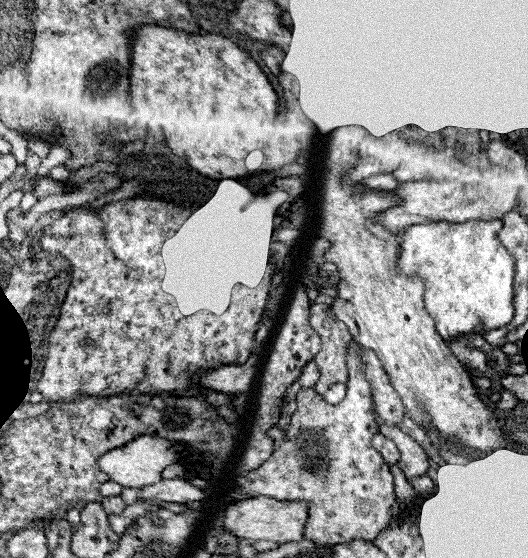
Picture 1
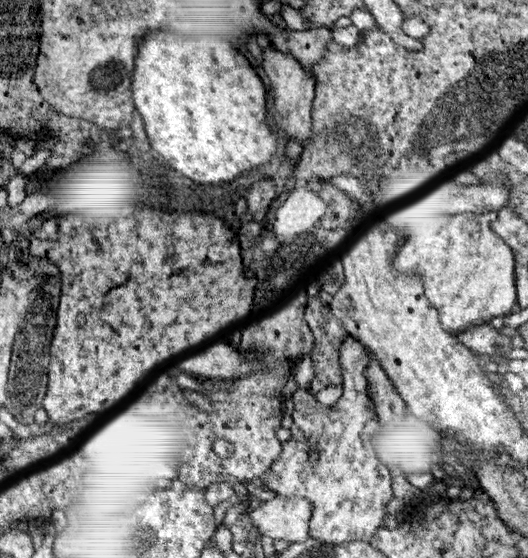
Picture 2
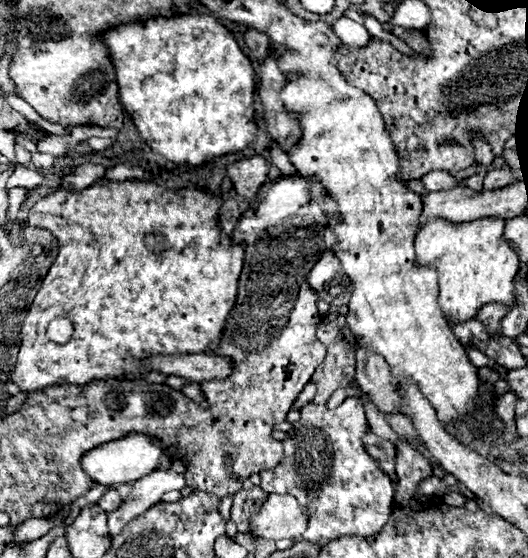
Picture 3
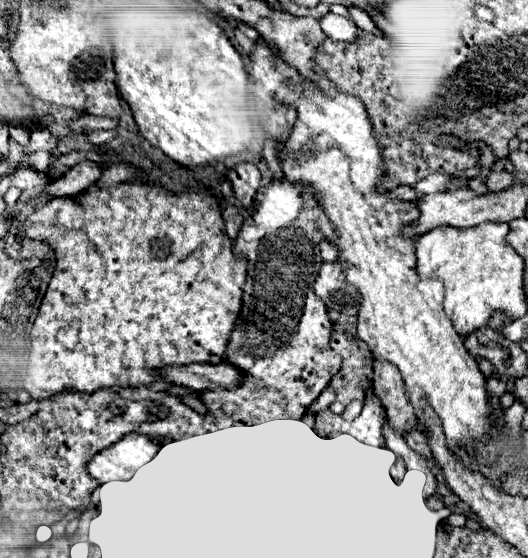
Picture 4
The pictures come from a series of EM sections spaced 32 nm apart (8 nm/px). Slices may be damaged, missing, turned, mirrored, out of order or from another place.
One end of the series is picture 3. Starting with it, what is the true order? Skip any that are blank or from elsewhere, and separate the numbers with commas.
3, 4, 1, 2

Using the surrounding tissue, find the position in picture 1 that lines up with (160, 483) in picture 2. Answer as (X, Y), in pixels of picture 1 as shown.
(186, 504)

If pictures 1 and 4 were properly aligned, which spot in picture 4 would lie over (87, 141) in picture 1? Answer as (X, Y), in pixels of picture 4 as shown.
(66, 129)

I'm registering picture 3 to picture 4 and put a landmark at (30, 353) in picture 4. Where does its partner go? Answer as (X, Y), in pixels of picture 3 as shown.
(20, 347)

